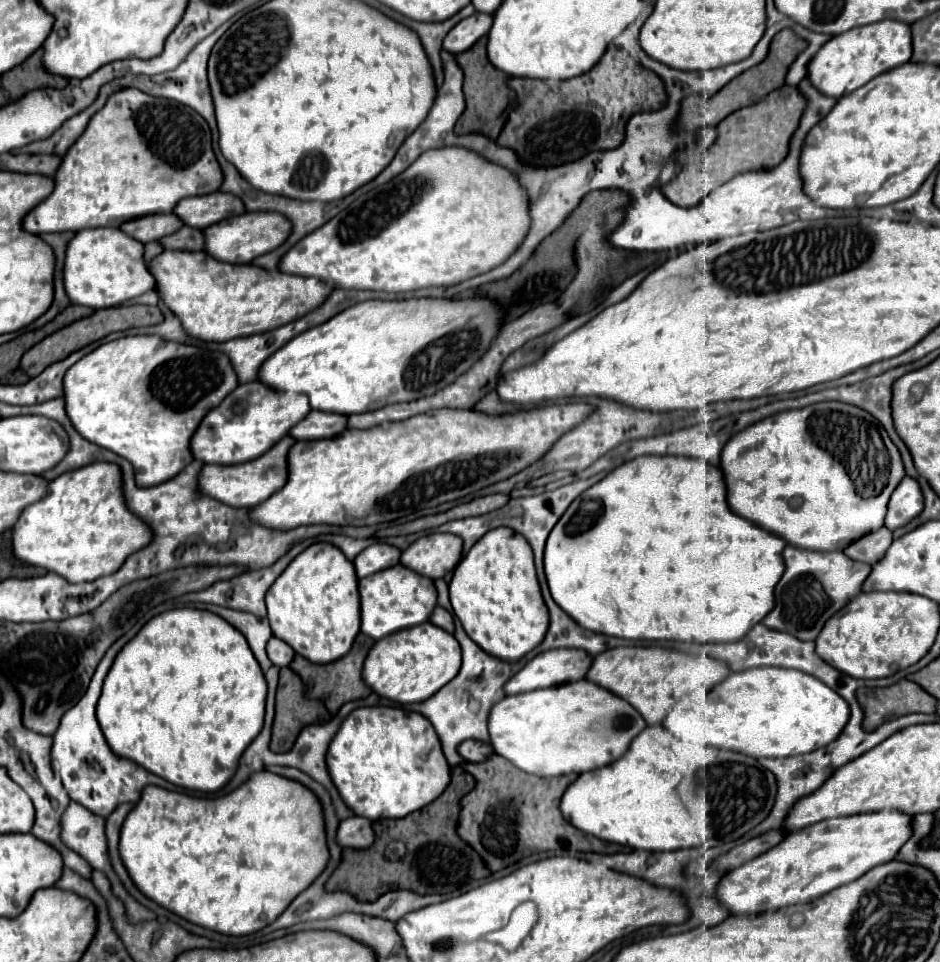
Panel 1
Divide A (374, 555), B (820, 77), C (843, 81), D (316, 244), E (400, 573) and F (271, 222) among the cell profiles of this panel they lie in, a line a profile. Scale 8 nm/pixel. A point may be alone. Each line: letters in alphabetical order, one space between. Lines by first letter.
A
B C
D
E
F

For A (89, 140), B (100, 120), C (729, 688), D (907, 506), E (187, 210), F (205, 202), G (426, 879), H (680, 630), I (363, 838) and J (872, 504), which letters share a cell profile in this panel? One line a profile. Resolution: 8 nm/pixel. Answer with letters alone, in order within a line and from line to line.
A B
C
D
E F
G
H
I
J

